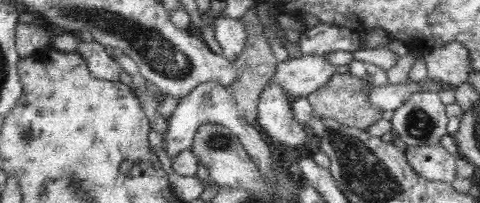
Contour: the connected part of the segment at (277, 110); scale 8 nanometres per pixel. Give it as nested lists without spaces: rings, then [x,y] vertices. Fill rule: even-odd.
[[[275,75],[264,84],[258,100],[257,120],[262,129],[261,131],[270,137],[270,141],[276,140],[290,147],[302,148],[308,146],[312,141],[316,142],[316,138],[293,117],[290,106],[291,98],[278,82],[274,82],[274,78]]]

